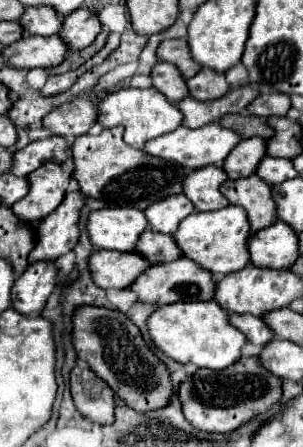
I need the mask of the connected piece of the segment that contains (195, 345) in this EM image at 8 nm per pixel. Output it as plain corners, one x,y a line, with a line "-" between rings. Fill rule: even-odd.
178,301
158,307
148,319
150,339
156,349
164,351
178,363
194,363
196,367
224,369
242,357
242,347
248,341
230,321
230,313
216,301

